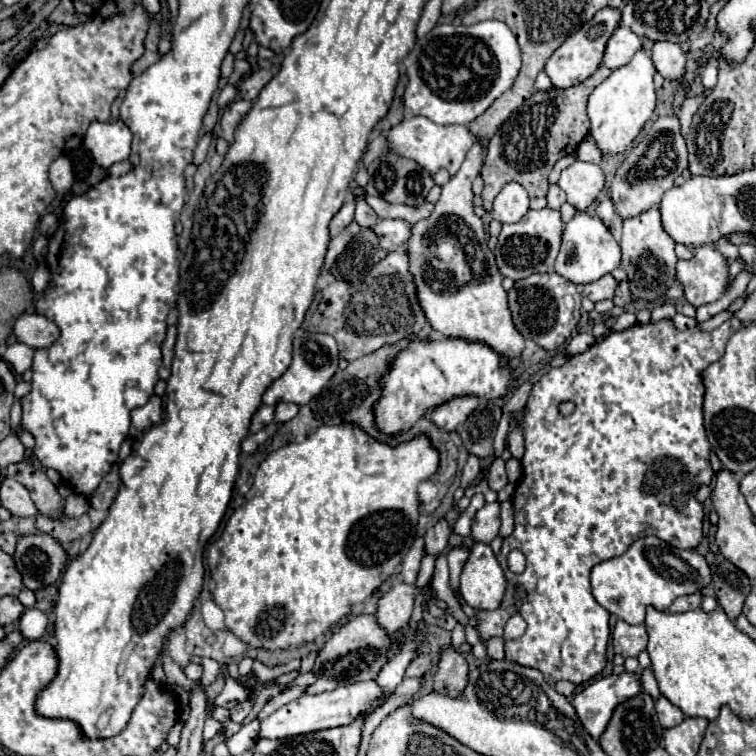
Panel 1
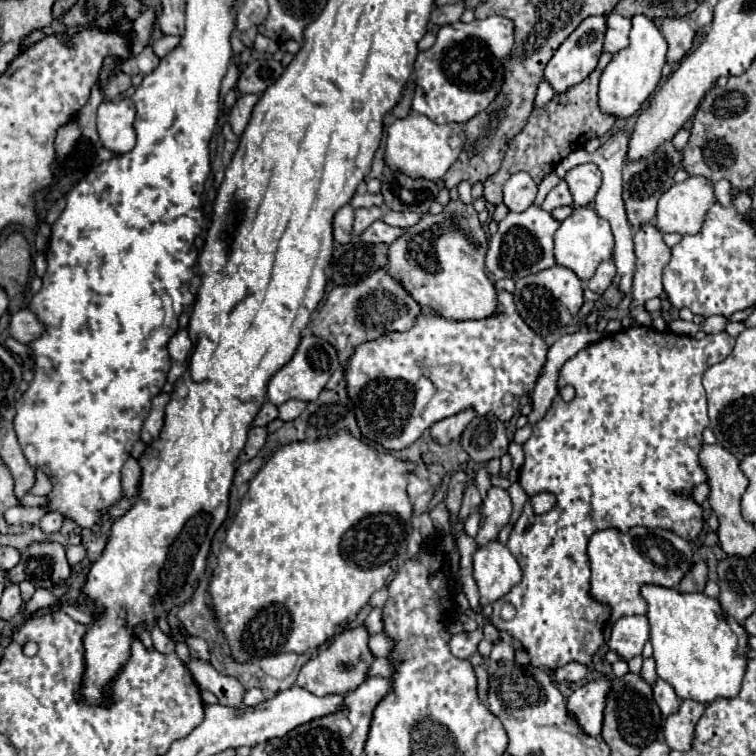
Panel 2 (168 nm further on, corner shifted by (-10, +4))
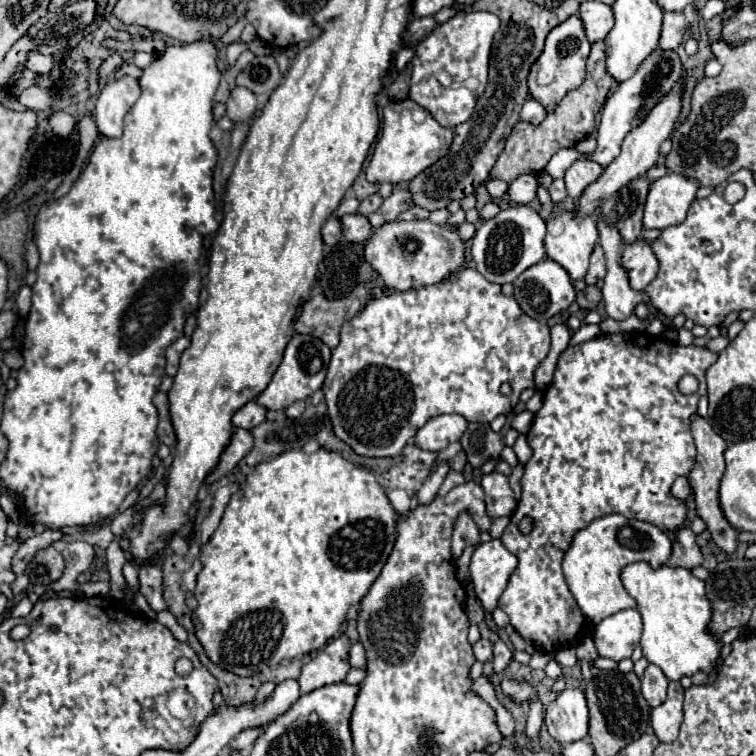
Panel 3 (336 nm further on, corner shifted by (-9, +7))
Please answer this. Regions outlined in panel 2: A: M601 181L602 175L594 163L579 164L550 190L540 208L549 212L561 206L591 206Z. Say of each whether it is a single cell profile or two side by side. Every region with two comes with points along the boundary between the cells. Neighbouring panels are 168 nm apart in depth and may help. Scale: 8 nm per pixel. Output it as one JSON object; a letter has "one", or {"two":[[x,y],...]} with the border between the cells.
{"A":{"two":[[562,180],[569,188],[574,205]]}}

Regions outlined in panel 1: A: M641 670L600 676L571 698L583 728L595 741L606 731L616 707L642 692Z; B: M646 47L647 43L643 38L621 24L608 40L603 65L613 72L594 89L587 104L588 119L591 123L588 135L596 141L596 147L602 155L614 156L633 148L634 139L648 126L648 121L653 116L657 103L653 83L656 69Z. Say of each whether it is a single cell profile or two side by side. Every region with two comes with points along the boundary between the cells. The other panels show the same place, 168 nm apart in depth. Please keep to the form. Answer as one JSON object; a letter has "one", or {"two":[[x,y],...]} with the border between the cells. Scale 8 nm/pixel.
{"A":"one","B":{"two":[[645,48],[643,47],[639,50],[627,63],[613,70]]}}

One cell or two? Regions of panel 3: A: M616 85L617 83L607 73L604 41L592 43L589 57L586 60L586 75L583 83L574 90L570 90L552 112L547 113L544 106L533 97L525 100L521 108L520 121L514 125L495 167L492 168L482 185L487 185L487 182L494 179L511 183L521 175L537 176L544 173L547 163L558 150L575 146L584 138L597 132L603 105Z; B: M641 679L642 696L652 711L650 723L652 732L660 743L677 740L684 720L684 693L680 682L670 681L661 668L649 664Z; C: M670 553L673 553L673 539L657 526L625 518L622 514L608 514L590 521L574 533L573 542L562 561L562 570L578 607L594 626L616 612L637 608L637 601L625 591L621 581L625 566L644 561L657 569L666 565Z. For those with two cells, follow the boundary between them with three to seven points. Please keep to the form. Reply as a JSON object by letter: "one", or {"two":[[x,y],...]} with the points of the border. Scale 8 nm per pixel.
{"A":{"two":[[548,113],[536,124],[525,120],[520,121]]},"B":{"two":[[670,681],[665,699],[652,709]]},"C":"one"}

